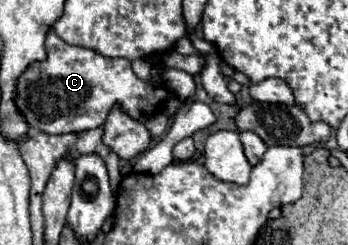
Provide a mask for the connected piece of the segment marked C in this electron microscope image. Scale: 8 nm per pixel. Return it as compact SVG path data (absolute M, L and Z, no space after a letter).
M54 30L46 36L46 62L32 64L18 78L16 106L32 128L48 134L86 132L104 124L110 108L120 102L132 118L142 118L150 112L162 112L174 96L162 80L140 80L128 60L106 58L84 46L66 44Z

